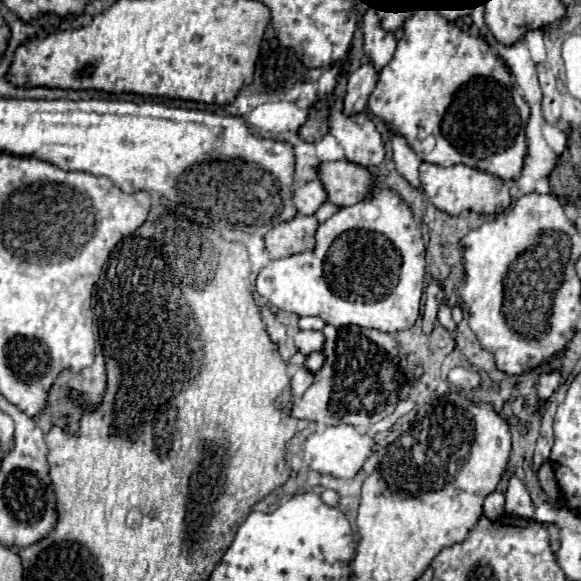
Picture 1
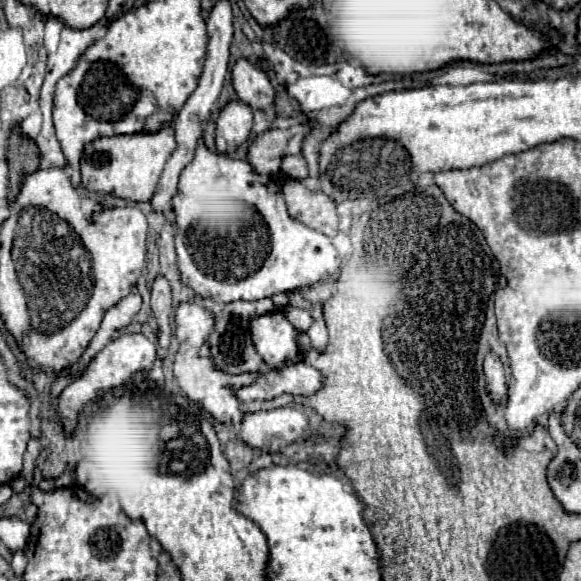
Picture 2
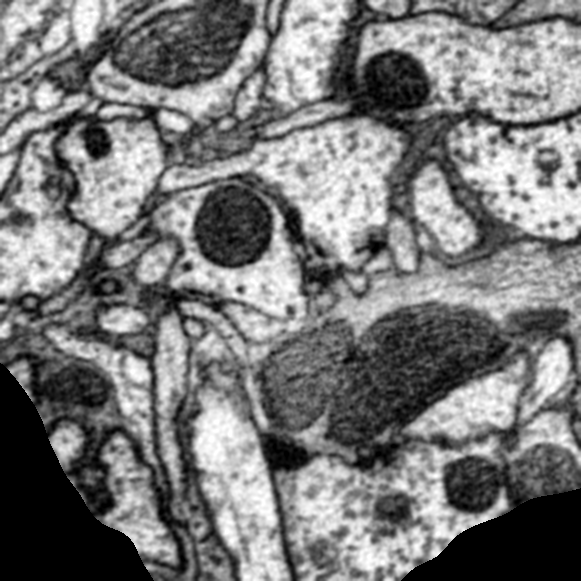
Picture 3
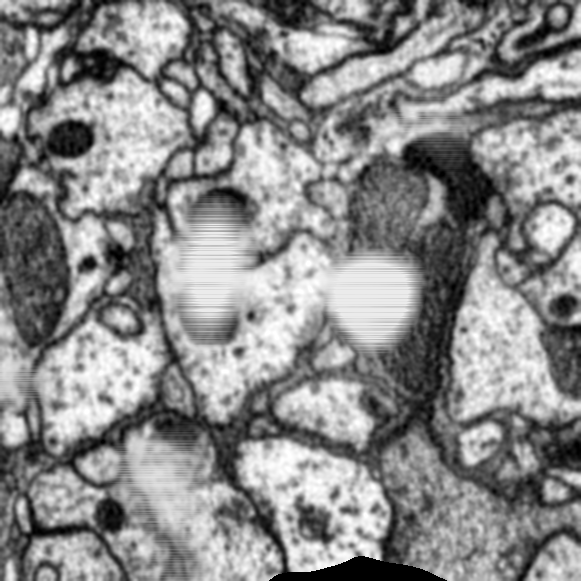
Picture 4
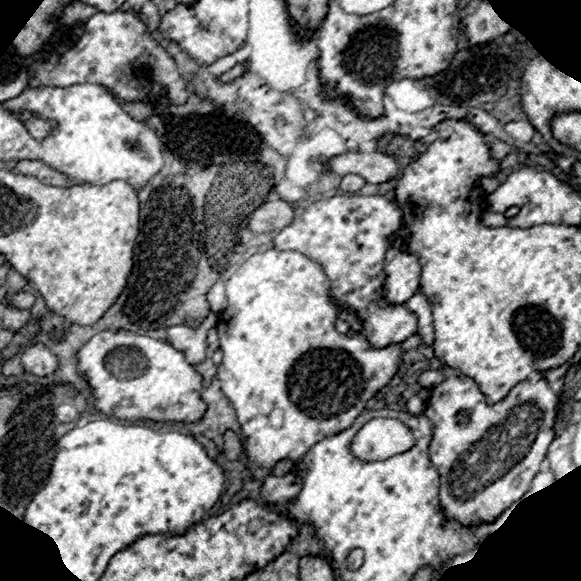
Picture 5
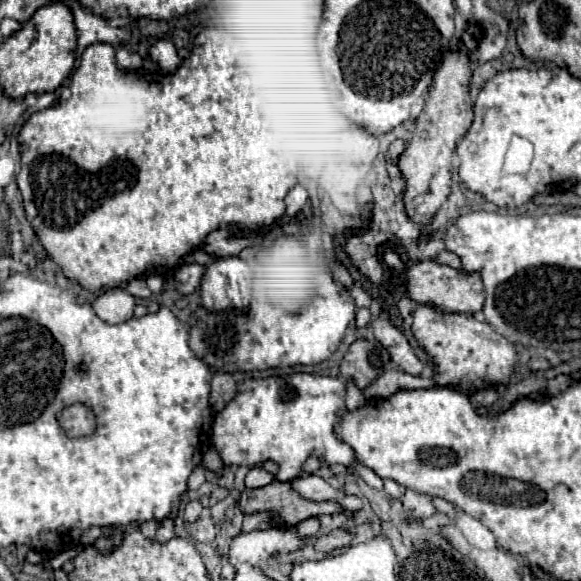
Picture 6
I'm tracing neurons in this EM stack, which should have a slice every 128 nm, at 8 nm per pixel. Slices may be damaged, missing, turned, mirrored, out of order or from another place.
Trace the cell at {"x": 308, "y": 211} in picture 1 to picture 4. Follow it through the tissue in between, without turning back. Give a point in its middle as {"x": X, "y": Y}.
{"x": 298, "y": 129}

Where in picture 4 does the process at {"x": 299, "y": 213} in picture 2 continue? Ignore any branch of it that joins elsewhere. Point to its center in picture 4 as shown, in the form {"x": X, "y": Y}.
{"x": 331, "y": 194}

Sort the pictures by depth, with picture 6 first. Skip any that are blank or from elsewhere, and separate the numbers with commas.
6, 5, 4, 3, 2, 1

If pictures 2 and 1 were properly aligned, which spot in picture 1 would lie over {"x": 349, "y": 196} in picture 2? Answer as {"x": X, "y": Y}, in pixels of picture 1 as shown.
{"x": 243, "y": 220}

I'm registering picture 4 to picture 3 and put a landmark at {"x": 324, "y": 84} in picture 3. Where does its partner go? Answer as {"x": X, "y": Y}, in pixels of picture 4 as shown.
{"x": 139, "y": 363}

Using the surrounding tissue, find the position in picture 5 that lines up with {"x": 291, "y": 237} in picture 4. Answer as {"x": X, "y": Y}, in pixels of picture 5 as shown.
{"x": 300, "y": 275}

